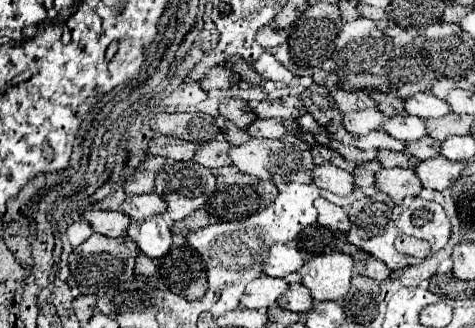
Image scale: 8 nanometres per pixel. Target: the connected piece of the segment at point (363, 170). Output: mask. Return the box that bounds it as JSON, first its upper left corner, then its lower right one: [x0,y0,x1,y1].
[354,161,382,187]

